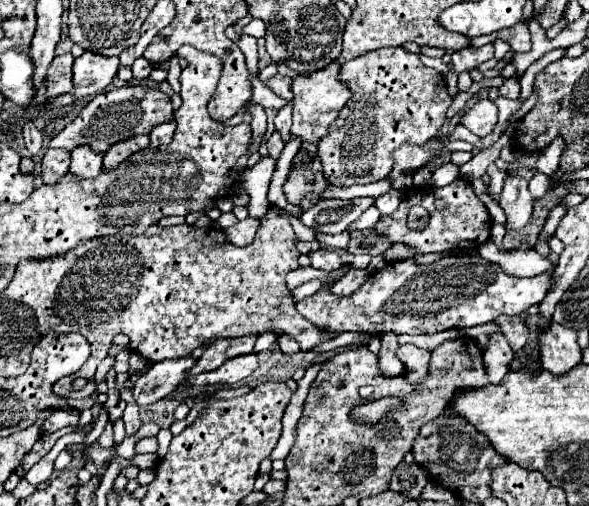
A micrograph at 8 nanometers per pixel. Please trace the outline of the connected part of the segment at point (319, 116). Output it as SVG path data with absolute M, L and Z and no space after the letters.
M334 60L326 68L312 72L312 74L298 74L292 80L292 92L294 92L294 124L292 134L300 136L302 140L318 140L326 136L326 130L330 122L338 116L338 112L344 108L344 104L350 100L350 88L340 78L340 62Z

